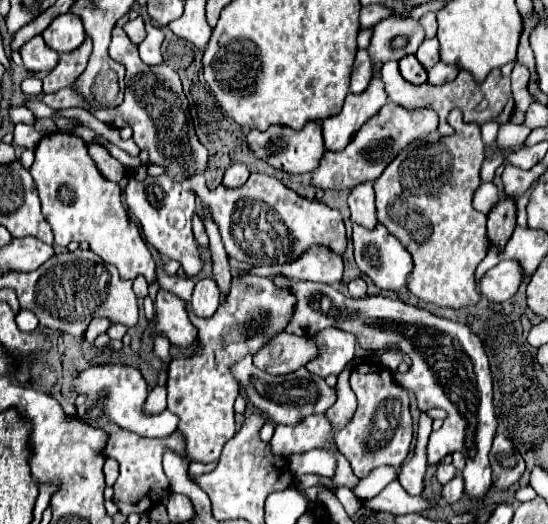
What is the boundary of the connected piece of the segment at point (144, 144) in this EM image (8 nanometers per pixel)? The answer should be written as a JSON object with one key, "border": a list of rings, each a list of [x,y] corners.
{"border":[[[115,26],[111,32],[111,44],[109,44],[109,56],[115,62],[121,62],[127,68],[125,74],[125,98],[115,108],[91,108],[85,99],[75,90],[75,84],[55,92],[45,94],[43,102],[55,110],[63,108],[83,108],[91,112],[101,122],[111,122],[115,128],[131,126],[133,128],[133,140],[141,150],[149,150],[149,158],[153,164],[163,166],[173,174],[177,180],[185,180],[193,174],[201,174],[207,166],[207,150],[197,140],[193,120],[189,116],[189,104],[183,94],[183,86],[179,80],[179,74],[169,64],[157,64],[147,66],[139,58],[137,46],[127,38],[121,26]]]}

